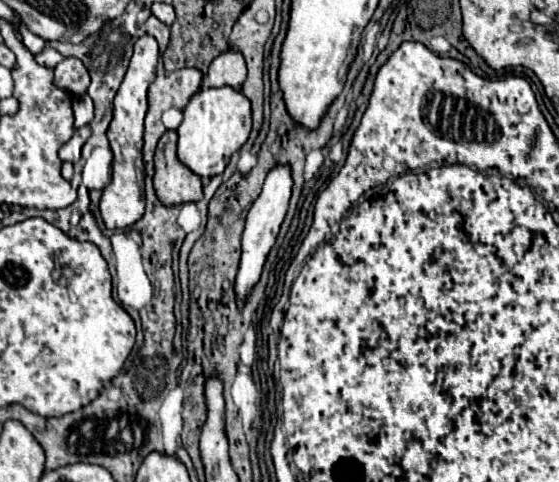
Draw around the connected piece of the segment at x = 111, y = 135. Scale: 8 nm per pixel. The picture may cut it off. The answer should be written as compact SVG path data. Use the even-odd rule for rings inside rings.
M141 36L135 42L135 50L127 68L127 74L121 82L121 88L115 96L115 108L113 108L113 120L107 130L107 138L113 150L113 166L111 166L111 182L105 186L99 202L99 212L109 230L115 228L127 228L135 224L145 210L143 200L143 160L141 160L141 148L143 148L143 118L147 112L147 88L155 80L155 68L159 60L159 48L157 40L153 36Z

